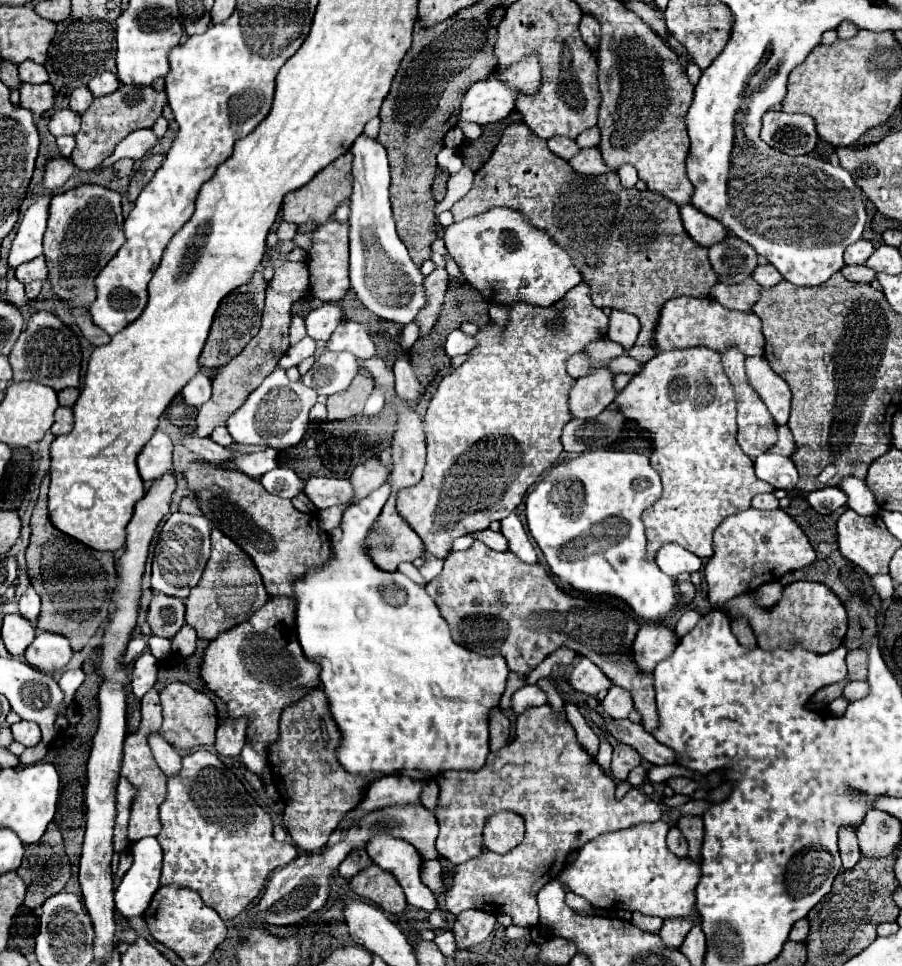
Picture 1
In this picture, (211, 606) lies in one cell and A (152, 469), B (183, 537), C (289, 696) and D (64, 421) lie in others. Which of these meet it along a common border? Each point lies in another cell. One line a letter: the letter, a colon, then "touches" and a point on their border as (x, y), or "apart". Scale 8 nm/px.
A: apart
B: touches (197, 582)
C: touches (243, 622)
D: apart

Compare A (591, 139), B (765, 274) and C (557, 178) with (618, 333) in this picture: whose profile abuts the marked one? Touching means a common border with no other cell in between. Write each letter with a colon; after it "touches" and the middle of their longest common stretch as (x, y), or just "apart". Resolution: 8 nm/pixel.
A: apart
B: apart
C: touches (638, 320)

